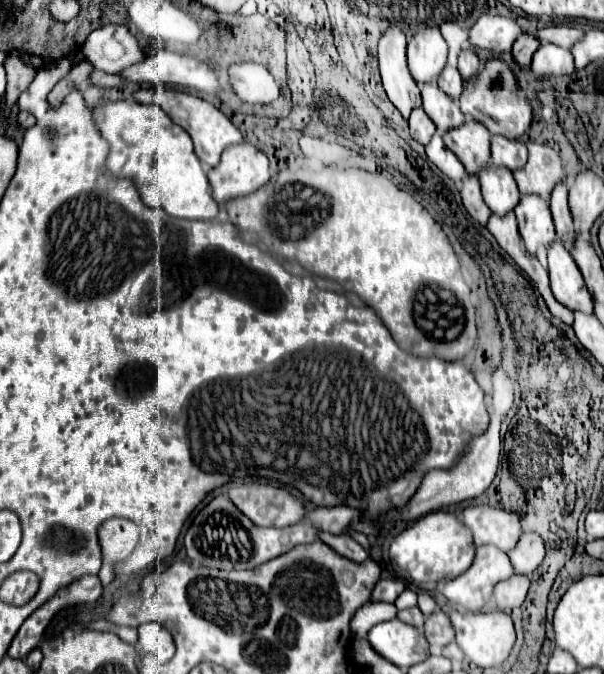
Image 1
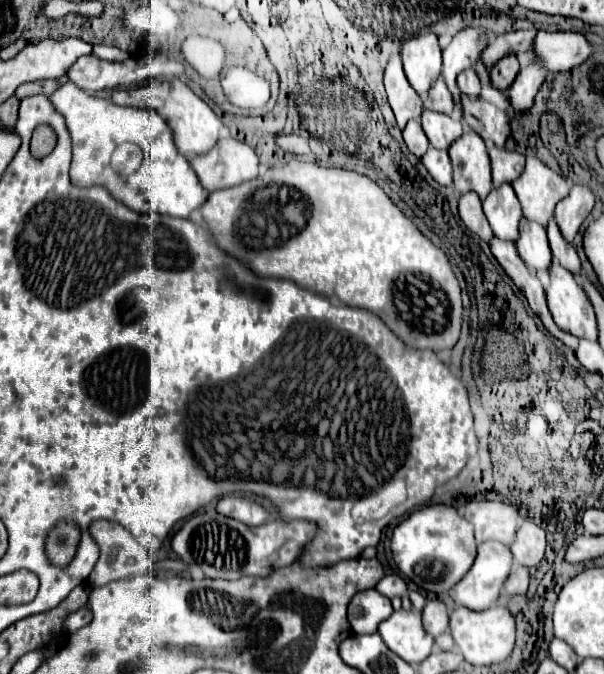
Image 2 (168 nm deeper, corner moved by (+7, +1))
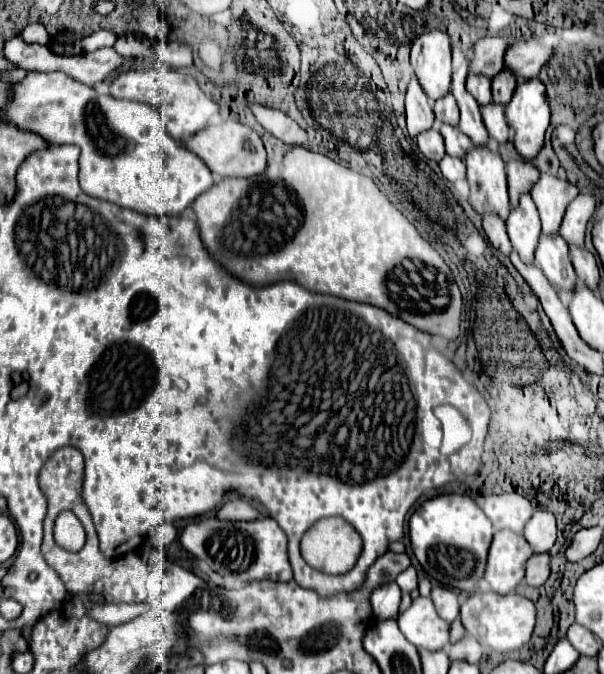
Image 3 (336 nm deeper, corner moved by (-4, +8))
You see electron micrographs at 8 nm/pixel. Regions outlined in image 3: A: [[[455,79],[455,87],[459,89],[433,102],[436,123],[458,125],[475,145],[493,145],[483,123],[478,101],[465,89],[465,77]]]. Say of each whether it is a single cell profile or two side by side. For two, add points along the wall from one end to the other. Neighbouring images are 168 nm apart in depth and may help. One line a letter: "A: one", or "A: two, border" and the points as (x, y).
A: two, border (453, 95), (459, 109), (458, 124)

